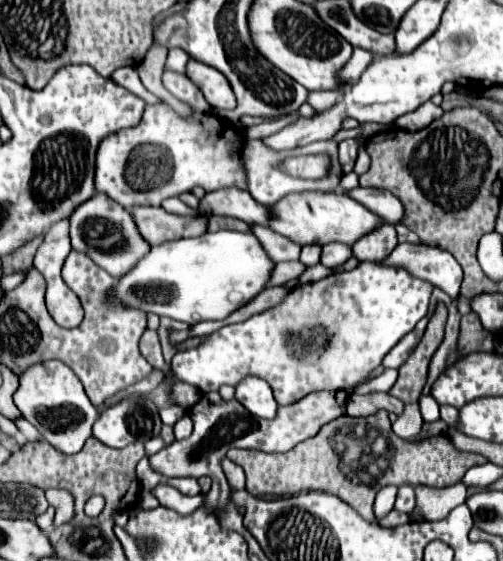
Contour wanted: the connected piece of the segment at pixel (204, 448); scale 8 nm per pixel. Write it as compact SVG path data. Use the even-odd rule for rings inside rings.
M207 392L189 412L193 420L193 434L185 440L175 440L171 446L165 446L161 452L149 456L149 462L165 478L209 476L213 480L213 488L217 488L217 516L219 516L231 494L231 488L221 470L221 458L225 456L229 448L251 448L261 452L289 452L299 442L315 436L323 424L343 416L345 410L347 410L347 400L343 394L313 392L291 406L279 408L273 420L261 420L253 416L251 412L245 412L245 408L237 404L237 400L223 400L219 392Z

